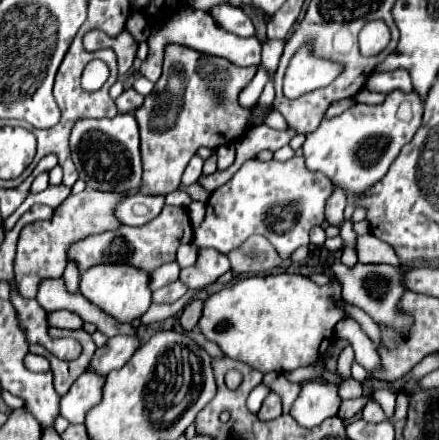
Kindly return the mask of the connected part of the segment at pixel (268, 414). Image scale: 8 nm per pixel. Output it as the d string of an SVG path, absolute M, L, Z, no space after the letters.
M269 393L267 397L265 397L265 401L263 401L263 407L261 407L261 411L257 413L257 417L261 419L261 421L273 421L275 417L279 417L281 415L281 397L277 395L277 393Z

